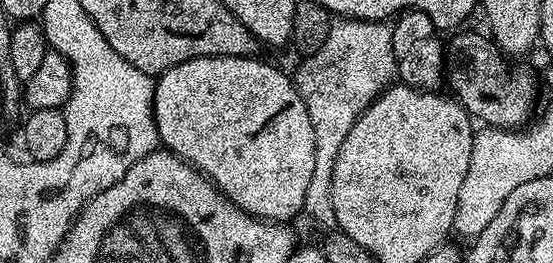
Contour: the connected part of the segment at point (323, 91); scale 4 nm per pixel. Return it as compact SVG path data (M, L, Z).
M337 19L333 21L331 31L327 35L327 43L319 47L319 51L308 54L305 61L295 72L295 84L303 103L307 107L307 115L311 115L311 131L315 131L315 171L311 175L311 184L307 186L304 216L309 216L325 231L336 226L335 207L331 199L331 183L335 171L335 159L339 159L339 147L343 147L343 139L347 139L347 131L355 127L359 115L367 111L367 107L384 89L394 84L397 77L397 60L393 54L393 25L383 21L354 21Z

